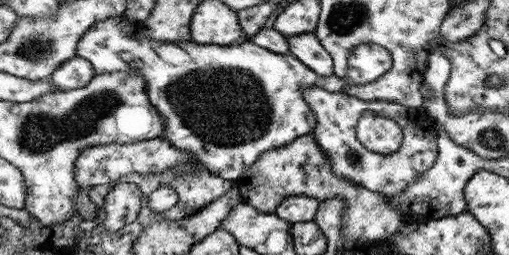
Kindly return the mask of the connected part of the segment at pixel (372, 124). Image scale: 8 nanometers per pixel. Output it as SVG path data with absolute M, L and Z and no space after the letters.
M370 109L360 116L356 134L365 148L379 154L390 154L402 145L401 127L382 111Z

